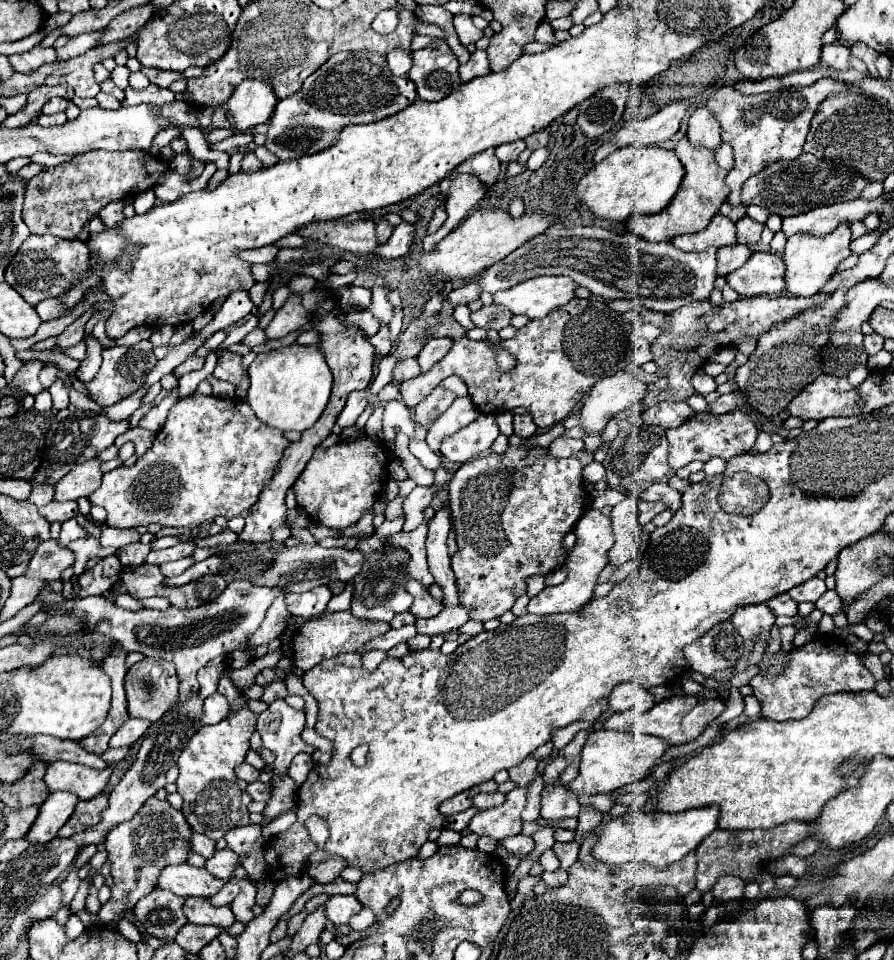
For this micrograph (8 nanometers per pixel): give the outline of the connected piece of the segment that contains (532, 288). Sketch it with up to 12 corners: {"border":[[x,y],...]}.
{"border":[[534,277],[498,291],[514,315],[546,317],[576,295],[570,277]]}

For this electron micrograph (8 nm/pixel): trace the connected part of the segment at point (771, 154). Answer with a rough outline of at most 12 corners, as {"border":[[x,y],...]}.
{"border":[[846,83],[742,95],[720,87],[706,107],[736,167],[728,201],[748,177],[796,159],[816,107]]}

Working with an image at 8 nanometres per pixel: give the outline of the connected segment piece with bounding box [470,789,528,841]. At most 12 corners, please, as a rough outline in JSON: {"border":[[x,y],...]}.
{"border":[[512,789],[504,805],[478,811],[476,835],[496,841],[522,831],[528,789]]}

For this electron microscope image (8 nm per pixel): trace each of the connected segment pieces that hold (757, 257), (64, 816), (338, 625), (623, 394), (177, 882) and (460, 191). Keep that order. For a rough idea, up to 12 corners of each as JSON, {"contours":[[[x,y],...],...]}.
{"contours":[[[754,253],[728,275],[742,297],[784,291],[784,261]],[[50,793],[40,807],[30,843],[52,841],[72,815],[78,797]],[[350,611],[308,619],[292,641],[292,661],[308,671],[360,651],[390,631]],[[616,373],[590,389],[578,411],[586,435],[612,415],[642,401],[646,383]],[[188,863],[166,867],[160,889],[212,897],[224,881]],[[454,175],[446,199],[446,223],[424,237],[424,251],[460,225],[484,197],[482,181]]]}

